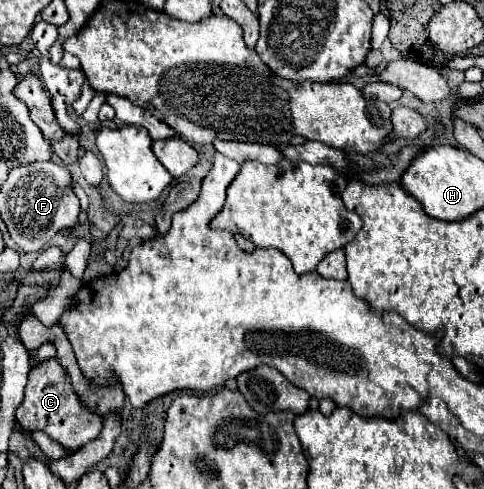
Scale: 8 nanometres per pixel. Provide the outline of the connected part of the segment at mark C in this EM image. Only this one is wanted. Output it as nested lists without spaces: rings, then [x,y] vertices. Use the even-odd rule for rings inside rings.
[[[56,359],[32,367],[26,385],[26,397],[22,407],[18,407],[16,411],[16,419],[24,429],[44,431],[52,441],[62,445],[66,451],[78,451],[84,443],[96,439],[102,427],[100,415],[92,415],[92,411],[84,411],[84,407],[76,403],[72,387],[68,387],[68,375],[64,375],[64,367],[60,367]]]

